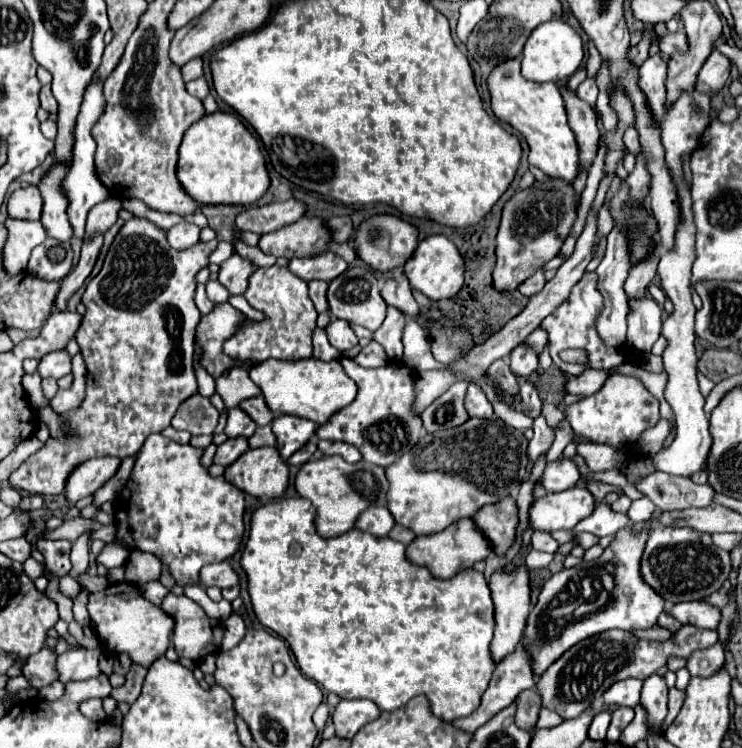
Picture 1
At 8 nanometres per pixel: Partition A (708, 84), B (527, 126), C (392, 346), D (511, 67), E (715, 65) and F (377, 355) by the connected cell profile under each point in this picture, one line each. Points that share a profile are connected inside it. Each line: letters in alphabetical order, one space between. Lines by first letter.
A E
B D
C
F

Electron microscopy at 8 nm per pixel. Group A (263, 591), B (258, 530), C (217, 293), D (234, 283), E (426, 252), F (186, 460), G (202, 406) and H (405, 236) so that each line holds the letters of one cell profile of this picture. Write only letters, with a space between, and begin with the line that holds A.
A B
C
D
E
F
G
H

